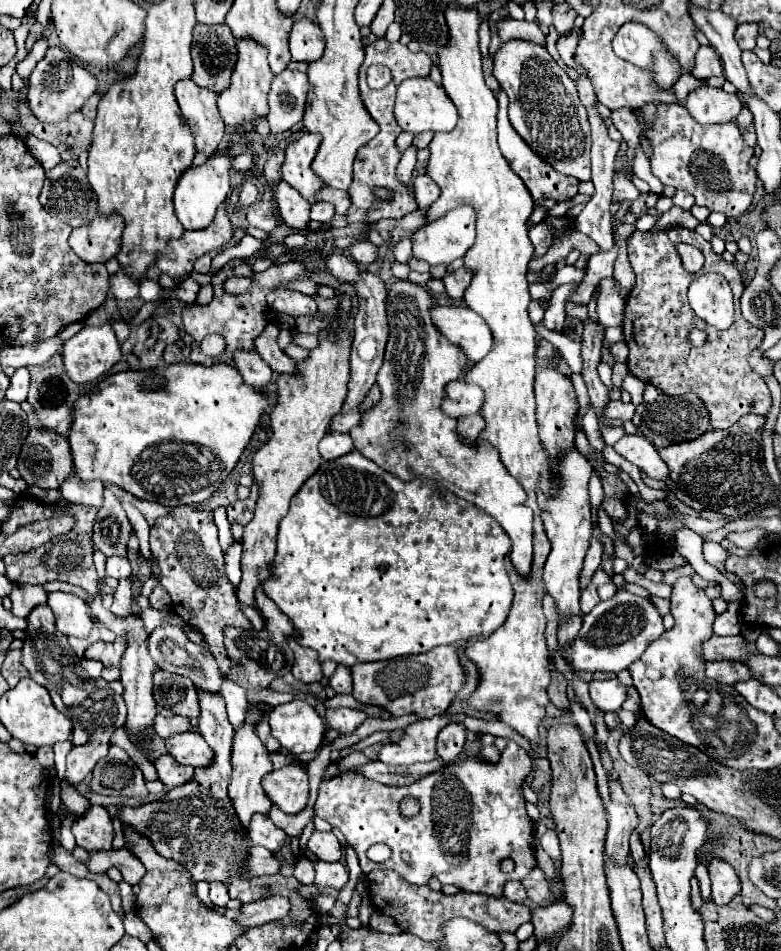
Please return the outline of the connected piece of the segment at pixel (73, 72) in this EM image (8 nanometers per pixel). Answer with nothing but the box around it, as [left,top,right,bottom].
[27,48,97,122]

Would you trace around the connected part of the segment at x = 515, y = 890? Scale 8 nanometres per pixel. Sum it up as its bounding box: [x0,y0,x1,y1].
[503,882,527,902]

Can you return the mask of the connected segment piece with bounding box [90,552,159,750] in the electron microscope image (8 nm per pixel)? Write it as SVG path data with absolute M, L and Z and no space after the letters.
M139 552L137 560L139 560L139 572L137 572L137 576L133 580L133 586L131 586L133 588L131 612L125 618L119 618L119 616L115 616L111 612L105 612L102 604L102 596L99 593L97 593L97 596L90 604L90 609L91 615L95 616L101 624L105 624L111 632L115 632L117 636L123 636L123 634L127 636L127 648L125 648L125 652L121 656L121 664L119 664L119 668L121 668L119 682L125 688L123 690L123 700L125 700L125 706L127 706L125 730L127 730L127 734L129 734L129 738L131 738L131 742L135 746L141 746L143 750L151 750L153 748L153 722L155 722L155 716L157 716L157 704L155 704L155 698L153 698L153 674L159 670L159 666L155 664L153 656L149 654L149 648L147 648L147 644L149 644L149 632L145 630L145 624L143 624L143 620L141 620L141 616L137 612L139 610L137 596L141 594L143 584L151 578L151 570L149 570L147 560L143 558L141 552Z

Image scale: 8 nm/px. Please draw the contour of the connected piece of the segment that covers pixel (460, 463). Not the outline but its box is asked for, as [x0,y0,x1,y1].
[351,280,533,576]

